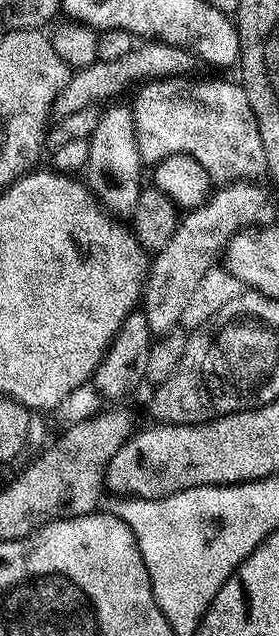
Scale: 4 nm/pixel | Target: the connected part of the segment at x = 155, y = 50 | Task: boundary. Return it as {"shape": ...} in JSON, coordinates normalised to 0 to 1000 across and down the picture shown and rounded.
{"shape":[[[548,63],[498,64],[480,79],[455,82],[448,88],[384,97],[344,96],[326,104],[276,108],[254,115],[237,124],[229,138],[215,138],[194,159],[190,184],[219,189],[258,182],[258,176],[287,176],[287,170],[391,162],[409,157],[391,157],[391,154],[444,146],[462,135],[491,137],[498,132],[556,126],[620,126],[677,118],[685,115],[677,110],[695,102],[703,102],[699,93],[663,79]]]}

